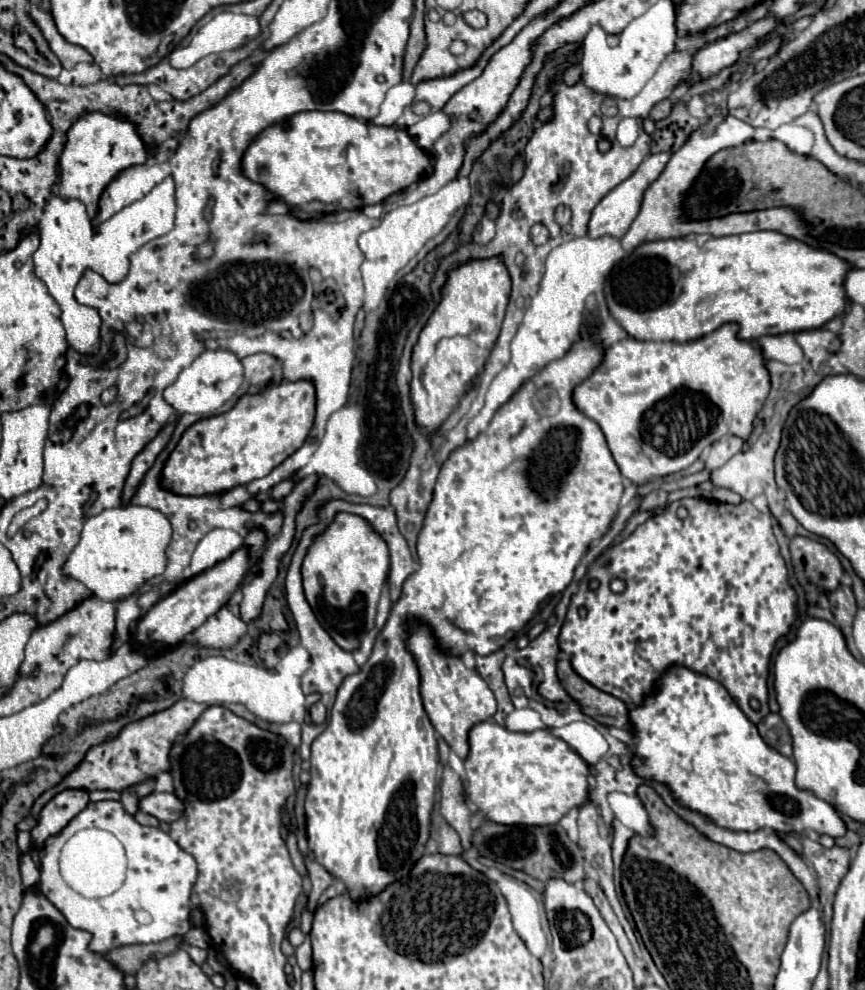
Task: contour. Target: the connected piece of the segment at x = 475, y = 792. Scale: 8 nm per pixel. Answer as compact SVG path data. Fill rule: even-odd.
M479 722L469 732L469 756L465 758L465 796L477 806L477 814L495 824L557 824L571 808L579 808L587 802L587 772L589 764L579 754L569 750L561 738L551 736L547 728L523 734L511 732L495 722Z

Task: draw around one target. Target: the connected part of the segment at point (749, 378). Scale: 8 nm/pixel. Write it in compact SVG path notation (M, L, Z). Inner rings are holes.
M723 324L699 340L681 344L639 342L635 338L615 342L603 350L603 360L595 372L575 386L573 404L601 426L621 474L631 484L645 486L655 478L687 468L703 448L725 434L747 440L769 388L769 374L759 348L753 342L737 340L735 324ZM643 414L645 418L663 418L669 448L655 448L643 434Z

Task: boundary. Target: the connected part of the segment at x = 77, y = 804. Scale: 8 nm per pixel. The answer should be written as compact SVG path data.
M63 790L55 794L41 810L37 826L31 830L31 846L29 850L41 850L45 840L61 834L65 824L77 816L89 804L89 792L85 790Z

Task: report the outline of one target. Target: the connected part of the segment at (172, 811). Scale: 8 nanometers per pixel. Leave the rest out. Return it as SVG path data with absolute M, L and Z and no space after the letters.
M151 792L139 800L139 810L163 822L177 820L181 816L181 808L183 808L181 800L177 800L177 796L169 792Z

